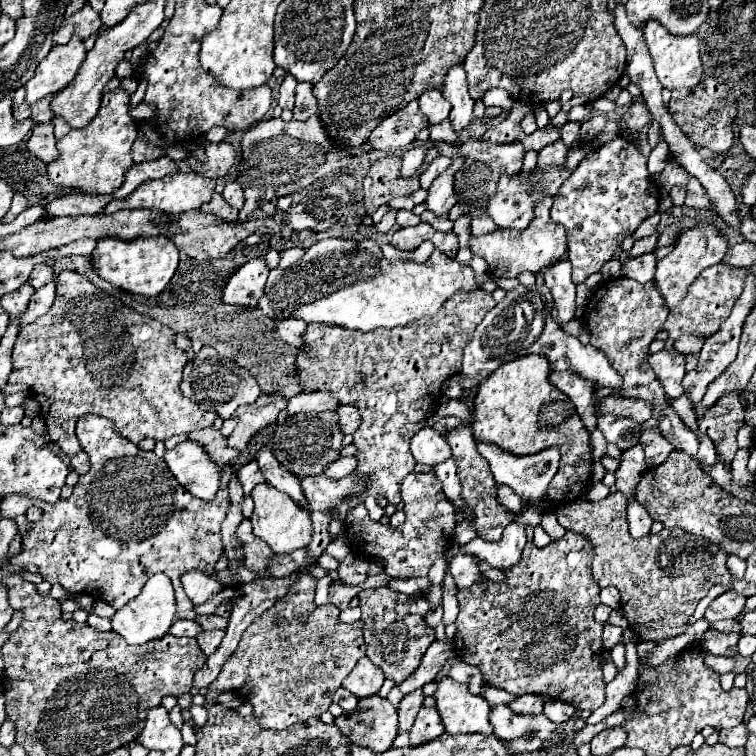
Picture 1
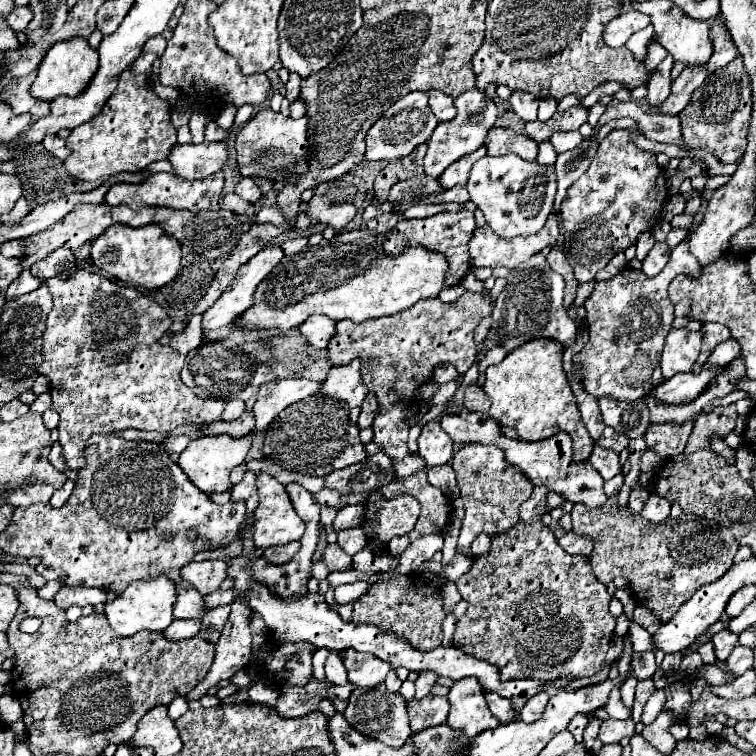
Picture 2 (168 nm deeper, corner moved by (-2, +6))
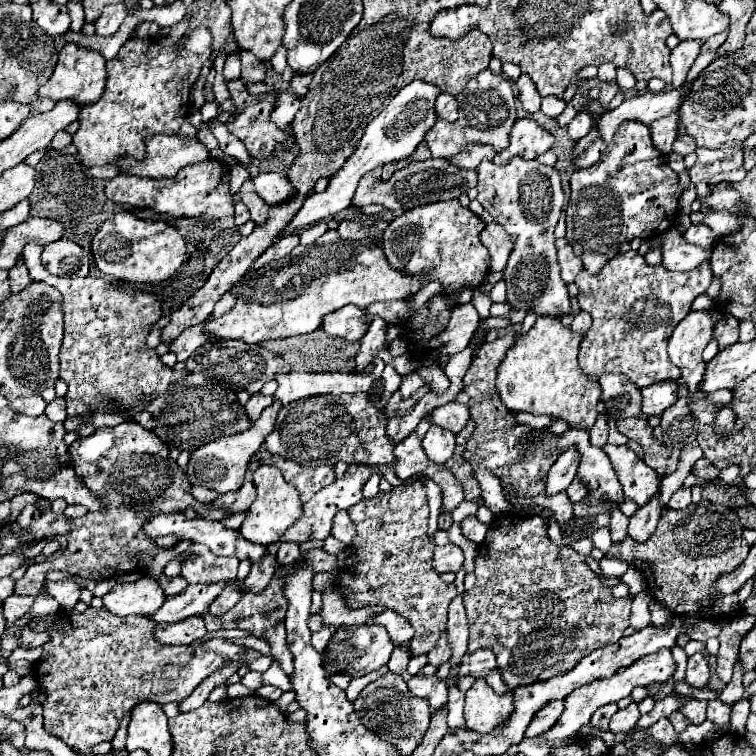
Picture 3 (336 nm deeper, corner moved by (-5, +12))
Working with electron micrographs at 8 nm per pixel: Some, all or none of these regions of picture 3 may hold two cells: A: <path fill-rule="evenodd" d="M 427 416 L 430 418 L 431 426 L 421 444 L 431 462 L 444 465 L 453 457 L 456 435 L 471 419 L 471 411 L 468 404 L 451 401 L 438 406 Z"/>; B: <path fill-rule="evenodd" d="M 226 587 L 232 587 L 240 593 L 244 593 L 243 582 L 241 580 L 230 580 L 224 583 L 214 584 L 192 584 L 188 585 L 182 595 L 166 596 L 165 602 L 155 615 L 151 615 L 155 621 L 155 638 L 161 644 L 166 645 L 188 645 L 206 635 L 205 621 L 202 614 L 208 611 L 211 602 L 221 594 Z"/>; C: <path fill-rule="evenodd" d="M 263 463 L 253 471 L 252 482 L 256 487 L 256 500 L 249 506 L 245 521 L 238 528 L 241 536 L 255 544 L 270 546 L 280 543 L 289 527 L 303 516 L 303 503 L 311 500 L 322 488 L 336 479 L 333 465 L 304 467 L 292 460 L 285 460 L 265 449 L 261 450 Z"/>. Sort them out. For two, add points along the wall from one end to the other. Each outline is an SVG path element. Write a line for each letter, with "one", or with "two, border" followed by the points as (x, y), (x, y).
A: two, border (431, 423), (444, 429), (456, 434)
B: two, border (201, 616), (190, 615), (172, 623), (156, 623)
C: two, border (263, 461), (265, 464), (274, 465), (282, 473), (282, 477), (295, 489), (302, 503)

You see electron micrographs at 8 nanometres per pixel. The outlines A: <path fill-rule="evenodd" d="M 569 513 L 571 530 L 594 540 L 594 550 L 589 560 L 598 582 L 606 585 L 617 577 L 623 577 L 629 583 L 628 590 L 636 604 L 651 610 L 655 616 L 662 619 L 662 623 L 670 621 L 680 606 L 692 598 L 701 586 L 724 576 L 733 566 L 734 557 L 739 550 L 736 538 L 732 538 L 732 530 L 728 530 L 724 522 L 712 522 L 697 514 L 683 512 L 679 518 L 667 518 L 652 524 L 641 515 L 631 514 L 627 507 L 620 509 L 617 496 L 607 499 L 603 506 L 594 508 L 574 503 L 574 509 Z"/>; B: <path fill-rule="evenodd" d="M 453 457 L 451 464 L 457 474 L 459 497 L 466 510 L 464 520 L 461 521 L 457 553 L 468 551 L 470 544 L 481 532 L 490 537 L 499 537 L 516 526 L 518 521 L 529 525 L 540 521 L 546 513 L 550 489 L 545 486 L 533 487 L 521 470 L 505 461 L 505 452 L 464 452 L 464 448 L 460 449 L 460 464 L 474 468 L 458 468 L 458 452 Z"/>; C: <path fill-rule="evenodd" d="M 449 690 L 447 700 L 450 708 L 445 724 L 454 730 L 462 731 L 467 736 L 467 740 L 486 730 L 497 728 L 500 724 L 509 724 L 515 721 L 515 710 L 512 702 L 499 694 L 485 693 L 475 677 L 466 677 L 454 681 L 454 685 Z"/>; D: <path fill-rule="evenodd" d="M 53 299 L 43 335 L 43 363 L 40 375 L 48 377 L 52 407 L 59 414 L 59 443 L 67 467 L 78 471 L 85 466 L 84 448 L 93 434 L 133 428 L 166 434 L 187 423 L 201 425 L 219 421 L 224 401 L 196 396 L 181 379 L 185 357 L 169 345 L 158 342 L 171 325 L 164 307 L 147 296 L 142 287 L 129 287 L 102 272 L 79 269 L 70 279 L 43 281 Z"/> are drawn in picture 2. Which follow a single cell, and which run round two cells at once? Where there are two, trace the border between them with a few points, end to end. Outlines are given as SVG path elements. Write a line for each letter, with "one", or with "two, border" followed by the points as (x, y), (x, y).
A: one
B: two, border (533, 487), (529, 496), (519, 506), (519, 520)
C: two, border (485, 693), (484, 697), (488, 708), (500, 723)
D: one

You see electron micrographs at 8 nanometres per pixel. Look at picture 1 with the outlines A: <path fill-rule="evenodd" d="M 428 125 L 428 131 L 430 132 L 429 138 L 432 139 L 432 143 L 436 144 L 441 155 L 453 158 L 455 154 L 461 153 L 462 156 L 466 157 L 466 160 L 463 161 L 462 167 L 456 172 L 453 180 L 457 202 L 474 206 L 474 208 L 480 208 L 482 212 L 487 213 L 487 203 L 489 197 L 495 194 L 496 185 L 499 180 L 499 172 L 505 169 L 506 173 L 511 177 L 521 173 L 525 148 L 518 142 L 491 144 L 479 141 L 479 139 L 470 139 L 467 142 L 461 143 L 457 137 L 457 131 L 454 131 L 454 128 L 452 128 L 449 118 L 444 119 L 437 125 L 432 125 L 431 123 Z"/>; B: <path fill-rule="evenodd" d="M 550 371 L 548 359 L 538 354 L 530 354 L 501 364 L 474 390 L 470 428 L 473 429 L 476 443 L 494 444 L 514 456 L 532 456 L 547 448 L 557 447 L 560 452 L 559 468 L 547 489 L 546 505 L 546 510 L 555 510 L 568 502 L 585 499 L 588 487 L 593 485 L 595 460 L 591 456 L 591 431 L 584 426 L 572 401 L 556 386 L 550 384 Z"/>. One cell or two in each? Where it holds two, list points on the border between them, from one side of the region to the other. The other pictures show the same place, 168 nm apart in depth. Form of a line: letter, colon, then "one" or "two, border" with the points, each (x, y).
A: two, border (434, 143), (438, 140), (456, 145), (461, 143)
B: one

